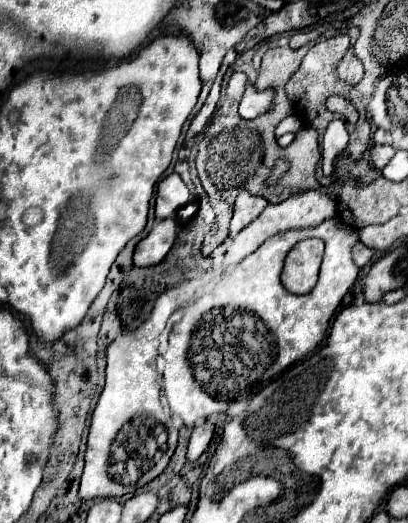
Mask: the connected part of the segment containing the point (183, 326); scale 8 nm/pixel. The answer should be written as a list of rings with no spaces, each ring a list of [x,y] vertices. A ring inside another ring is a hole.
[[[326,219],[316,227],[282,231],[282,233],[266,239],[254,253],[250,253],[246,259],[242,259],[236,265],[236,269],[232,273],[224,275],[210,293],[202,295],[192,305],[188,305],[184,317],[174,325],[174,329],[168,337],[166,353],[161,356],[163,363],[157,363],[159,379],[163,383],[172,413],[180,415],[186,425],[194,425],[196,419],[208,417],[212,413],[224,413],[226,405],[230,403],[230,395],[232,395],[232,401],[250,397],[250,395],[258,393],[262,387],[266,387],[274,377],[278,377],[290,365],[308,357],[326,337],[330,317],[334,315],[342,297],[348,293],[348,289],[356,281],[358,267],[352,261],[352,245],[356,241],[358,241],[358,237],[348,235],[348,231],[338,229],[334,219]],[[310,237],[320,237],[326,243],[320,279],[310,293],[294,295],[294,293],[286,291],[286,287],[280,281],[280,275],[284,269],[288,251],[298,241],[310,239]]]

